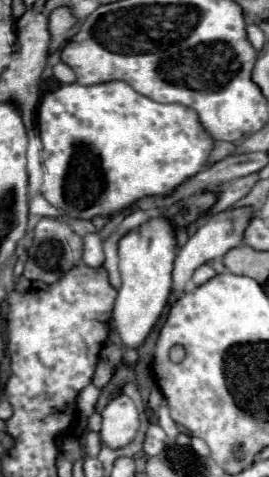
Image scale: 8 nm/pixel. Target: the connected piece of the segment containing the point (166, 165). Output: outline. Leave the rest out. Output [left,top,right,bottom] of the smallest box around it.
[39,81,213,219]

